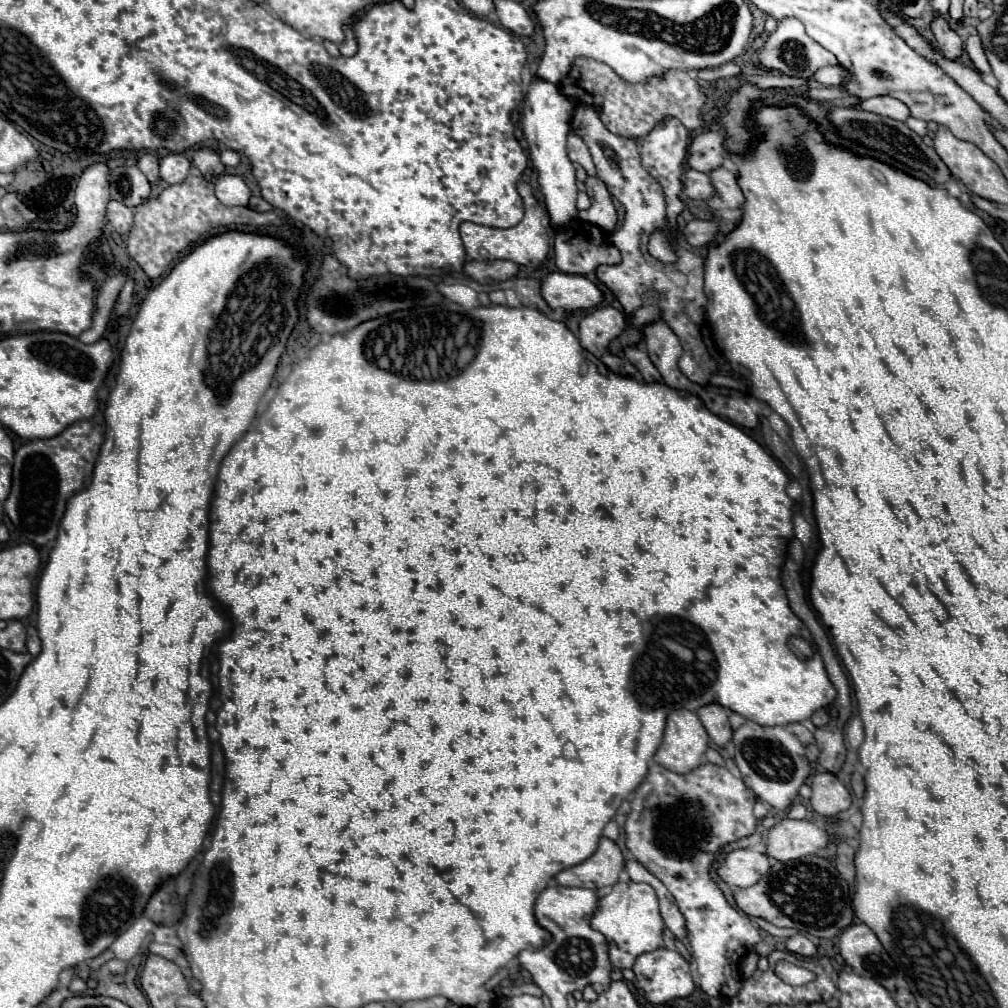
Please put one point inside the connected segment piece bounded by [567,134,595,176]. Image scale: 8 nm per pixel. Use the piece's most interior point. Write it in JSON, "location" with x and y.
{"location":[576,148]}

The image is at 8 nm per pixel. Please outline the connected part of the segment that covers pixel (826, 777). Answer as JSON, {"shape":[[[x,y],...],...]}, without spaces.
{"shape":[[[821,772],[811,778],[811,806],[817,814],[833,818],[851,806],[851,794],[831,772]]]}

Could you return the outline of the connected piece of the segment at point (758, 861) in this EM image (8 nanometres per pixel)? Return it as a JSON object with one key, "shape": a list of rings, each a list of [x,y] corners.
{"shape":[[[735,850],[731,852],[721,868],[719,876],[733,888],[749,888],[757,884],[761,876],[769,872],[769,856],[755,850]]]}

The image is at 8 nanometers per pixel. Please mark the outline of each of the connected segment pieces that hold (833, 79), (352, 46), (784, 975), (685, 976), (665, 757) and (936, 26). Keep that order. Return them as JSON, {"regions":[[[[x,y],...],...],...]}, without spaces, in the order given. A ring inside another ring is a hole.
{"regions":[[[[825,66],[825,68],[817,70],[813,80],[823,84],[823,86],[839,86],[843,76],[849,76],[849,72],[845,68],[841,68],[841,66]]],[[[345,28],[345,42],[339,46],[339,50],[341,50],[341,54],[343,56],[353,56],[355,52],[357,52],[357,42],[355,42],[355,34],[353,34],[353,30],[349,30],[349,28]]],[[[777,962],[775,966],[775,974],[787,982],[787,984],[793,984],[793,986],[801,986],[801,984],[807,984],[807,982],[813,982],[815,980],[815,974],[807,968],[801,968],[801,966],[795,966],[791,962]]],[[[663,948],[663,950],[655,950],[655,952],[637,956],[637,960],[633,964],[633,972],[635,972],[633,986],[651,1004],[665,1004],[665,1002],[671,1002],[677,998],[687,998],[695,990],[695,984],[693,984],[691,972],[689,972],[689,964],[675,950]]],[[[673,710],[667,716],[665,736],[655,752],[655,762],[665,766],[671,772],[687,774],[695,770],[709,748],[709,736],[699,720],[699,716],[691,710]]],[[[935,18],[931,30],[935,34],[941,54],[949,60],[959,60],[959,56],[963,54],[963,40],[949,28],[949,24],[943,18]]]]}

